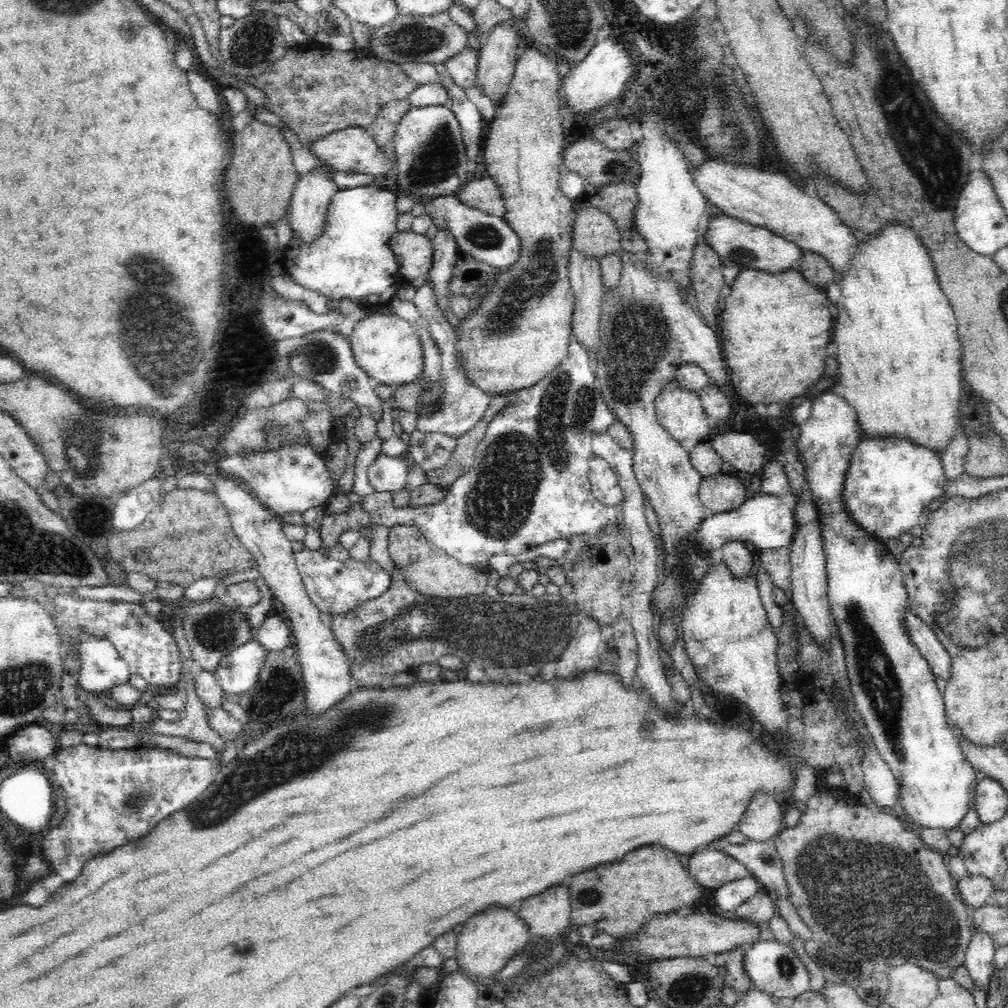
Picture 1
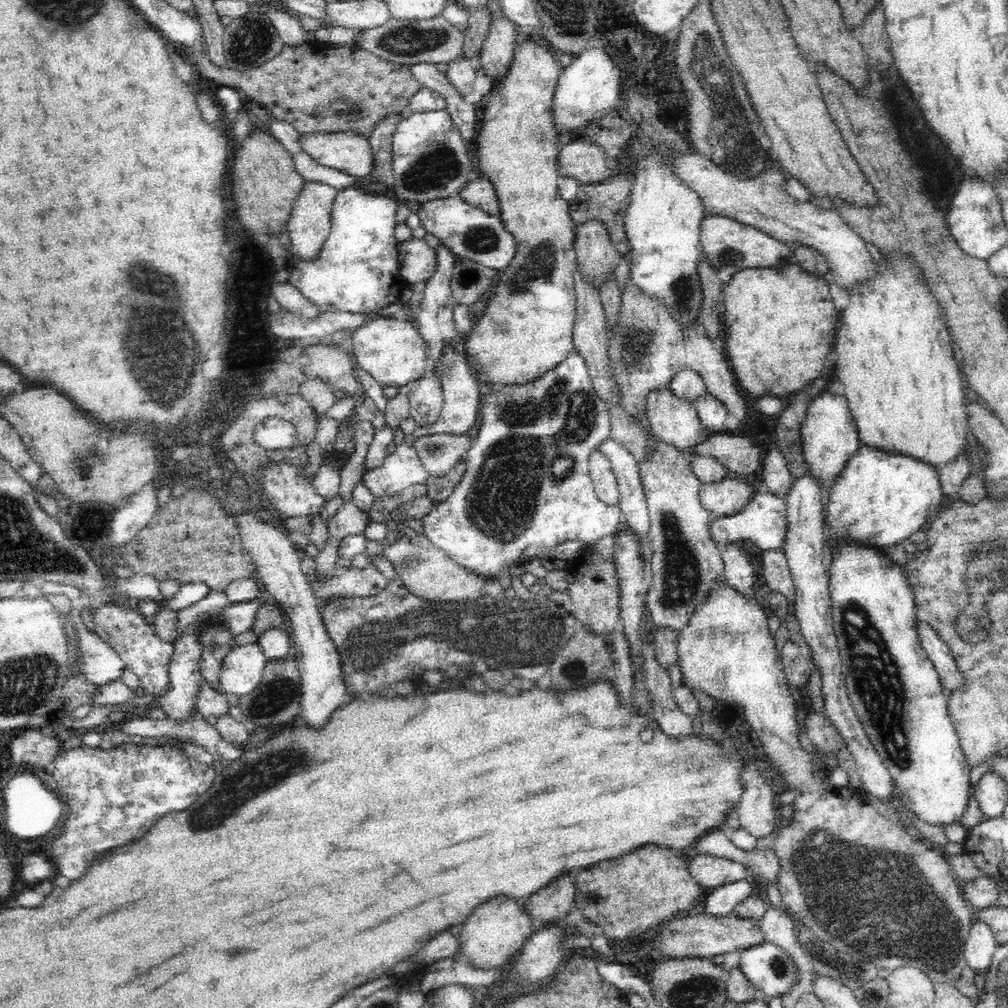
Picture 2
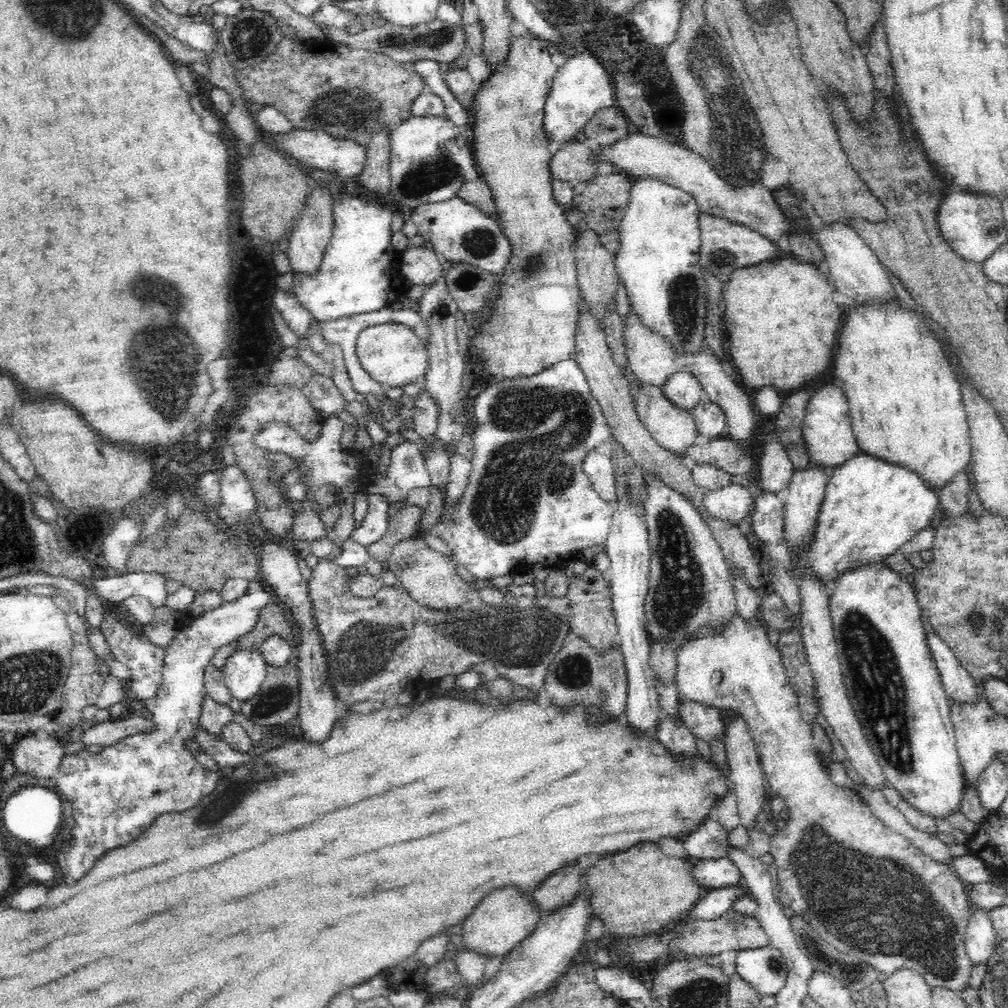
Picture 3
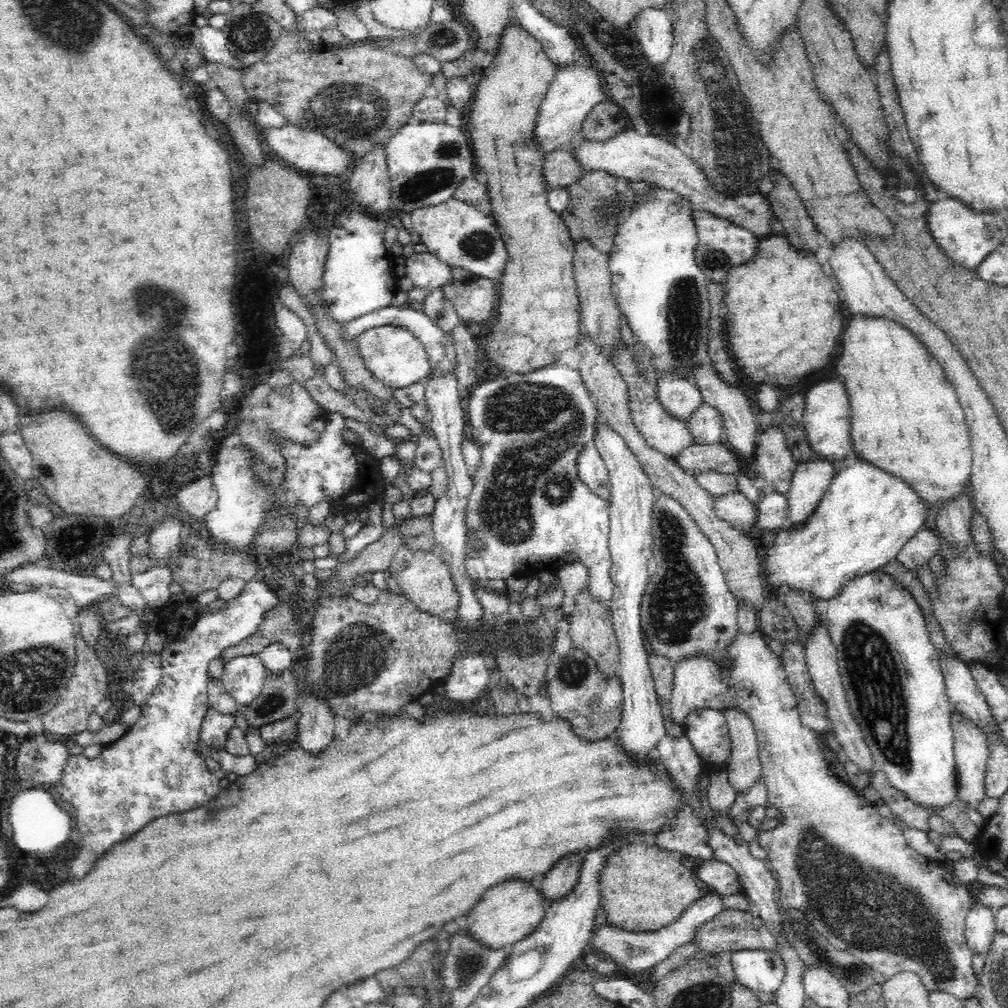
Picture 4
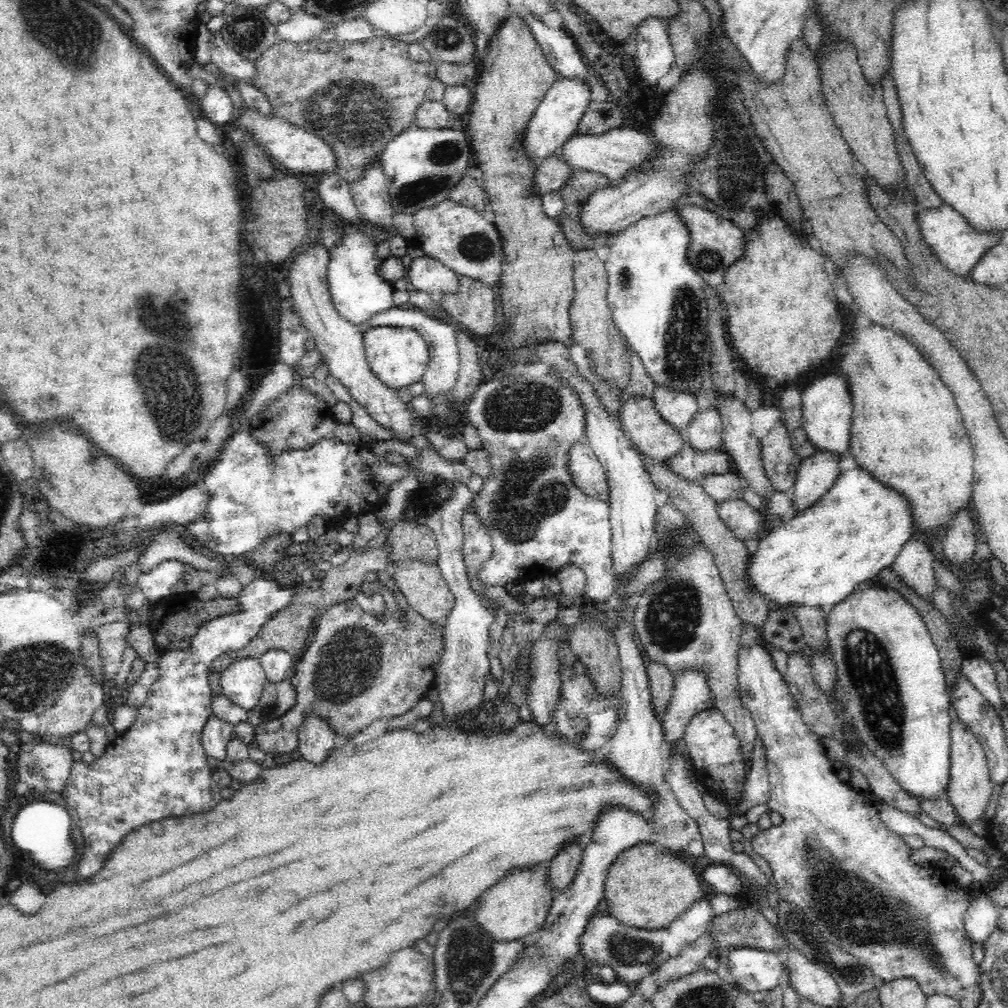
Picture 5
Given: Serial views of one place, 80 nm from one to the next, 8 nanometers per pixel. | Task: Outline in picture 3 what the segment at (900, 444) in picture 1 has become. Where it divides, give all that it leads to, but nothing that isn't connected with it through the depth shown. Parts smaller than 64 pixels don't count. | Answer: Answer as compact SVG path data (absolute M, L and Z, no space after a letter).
M860 450L830 474L819 509L816 540L804 548L802 558L790 554L793 575L812 569L832 587L846 567L885 559L935 520L938 494L932 481L924 479L920 471Z

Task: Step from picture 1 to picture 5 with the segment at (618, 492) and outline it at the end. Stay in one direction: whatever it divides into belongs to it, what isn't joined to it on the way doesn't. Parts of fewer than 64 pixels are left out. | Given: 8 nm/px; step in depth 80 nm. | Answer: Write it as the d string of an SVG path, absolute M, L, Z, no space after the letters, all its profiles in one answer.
M577 443L568 456L572 481L582 488L586 495L609 503L609 484L602 463L596 458L590 445Z

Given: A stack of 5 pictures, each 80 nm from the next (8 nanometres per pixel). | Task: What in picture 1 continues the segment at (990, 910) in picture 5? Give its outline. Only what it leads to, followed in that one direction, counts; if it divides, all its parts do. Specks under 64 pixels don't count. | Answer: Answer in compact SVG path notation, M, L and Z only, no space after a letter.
M973 932L964 964L972 977L973 986L978 990L990 990L996 949L992 939L985 932Z

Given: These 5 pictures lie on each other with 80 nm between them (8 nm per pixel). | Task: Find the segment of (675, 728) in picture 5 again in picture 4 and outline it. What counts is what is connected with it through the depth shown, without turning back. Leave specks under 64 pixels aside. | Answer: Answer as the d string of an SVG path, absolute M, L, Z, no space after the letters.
M738 627L737 633L732 636L723 648L728 665L720 664L719 660L712 659L712 656L708 655L708 652L692 653L681 657L679 661L675 662L673 689L667 704L670 720L682 727L690 709L715 708L716 710L724 711L728 710L728 708L735 708L745 712L752 721L757 736L757 745L759 746L759 759L762 763L763 780L768 792L767 803L769 807L776 809L779 812L779 817L782 818L779 819L779 824L776 827L760 832L756 840L759 842L760 847L768 854L767 863L774 872L776 879L780 882L777 897L784 908L794 908L796 911L804 913L808 921L812 922L813 927L824 936L829 944L834 945L837 949L846 951L850 955L854 955L857 959L860 959L861 963L872 967L885 978L894 976L902 971L912 971L920 976L928 992L941 990L952 993L952 995L962 1000L966 997L975 996L979 986L979 979L974 969L972 969L973 954L970 952L965 941L966 918L974 906L970 891L966 889L966 885L956 883L948 863L945 864L931 860L908 847L906 838L896 825L888 822L886 818L880 817L872 806L867 805L864 797L860 797L856 790L843 784L831 772L831 759L823 757L817 741L819 733L808 726L804 726L804 723L802 723L798 710L798 699L790 683L787 681L787 674L782 659L772 652L768 644L769 640L760 628L745 633Z

